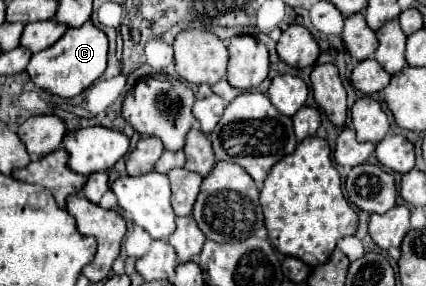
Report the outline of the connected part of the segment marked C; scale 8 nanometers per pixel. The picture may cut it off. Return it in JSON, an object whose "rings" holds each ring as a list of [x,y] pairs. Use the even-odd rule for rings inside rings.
{"rings":[[[90,20],[80,28],[68,28],[58,44],[46,48],[46,52],[38,52],[30,58],[26,72],[30,80],[60,98],[74,98],[88,90],[94,80],[98,80],[106,70],[106,54],[108,54],[108,38],[102,30],[98,30]]]}

